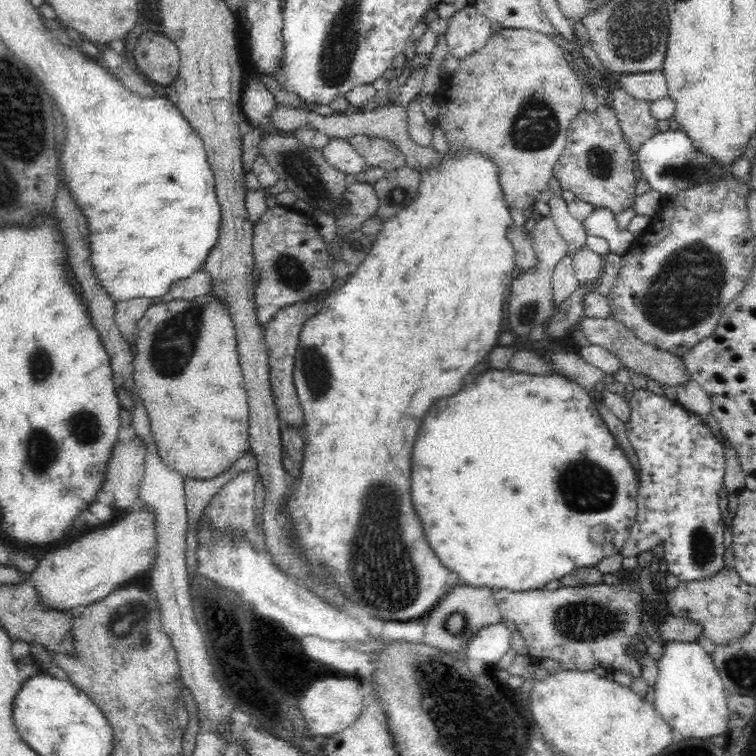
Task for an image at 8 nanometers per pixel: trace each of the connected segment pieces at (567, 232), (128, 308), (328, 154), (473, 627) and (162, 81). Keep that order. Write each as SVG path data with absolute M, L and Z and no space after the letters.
M550 178L549 188L552 188L552 192L554 192L549 202L550 216L554 219L554 223L558 225L562 238L565 238L570 243L568 252L573 253L579 246L585 243L586 231L584 227L581 227L582 224L569 213L567 204L560 199L559 196L562 193L562 189L558 187L558 182L555 181L555 178Z
M132 298L127 301L117 302L115 308L116 325L121 335L130 346L135 345L137 338L137 324L151 305L151 299Z
M330 139L323 148L324 158L328 164L346 174L358 174L366 168L365 160L348 141Z
M462 584L451 589L438 601L438 604L435 604L434 610L430 611L428 620L423 626L423 637L420 643L427 644L444 654L463 658L464 650L472 638L480 630L502 623L502 619L499 608L492 597L492 589L470 588Z
M152 31L142 34L133 54L138 71L148 82L159 86L168 86L174 82L180 54L166 36Z

